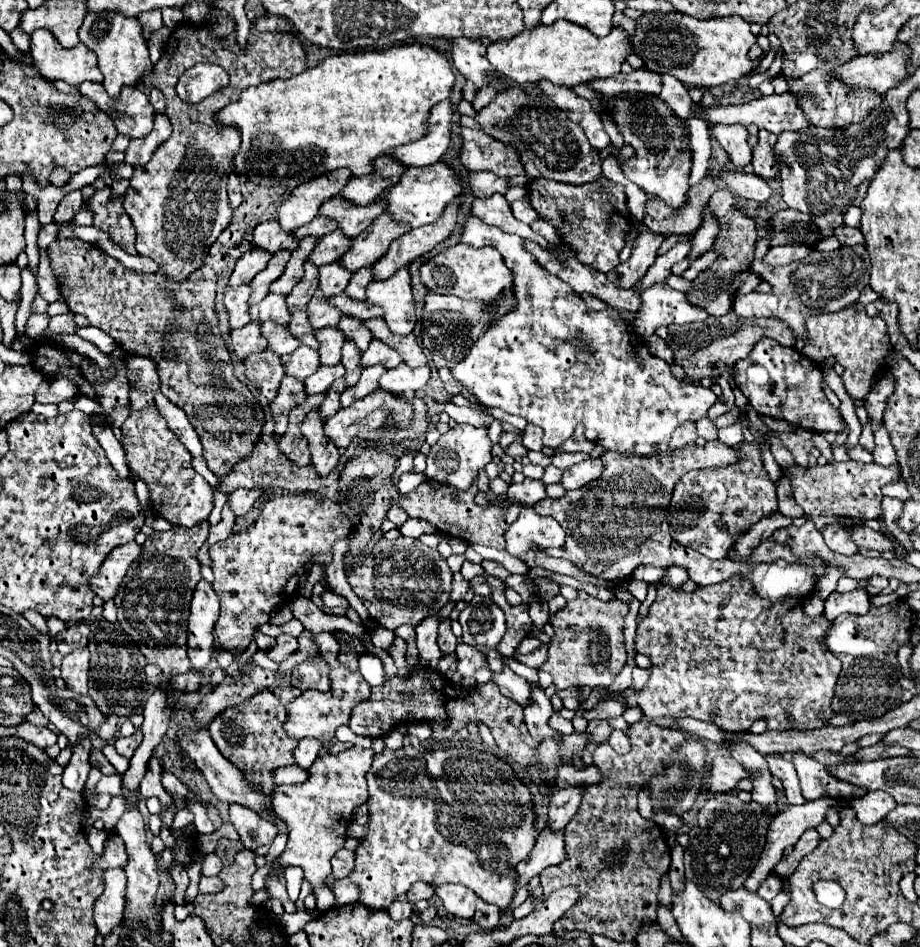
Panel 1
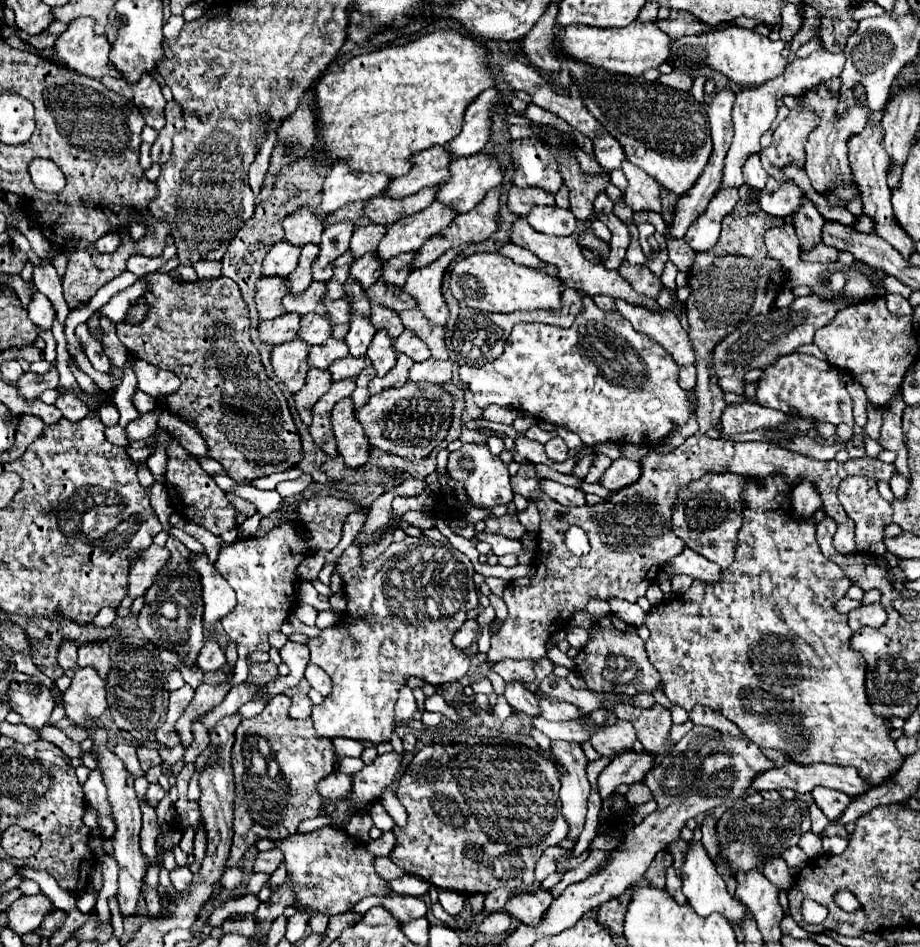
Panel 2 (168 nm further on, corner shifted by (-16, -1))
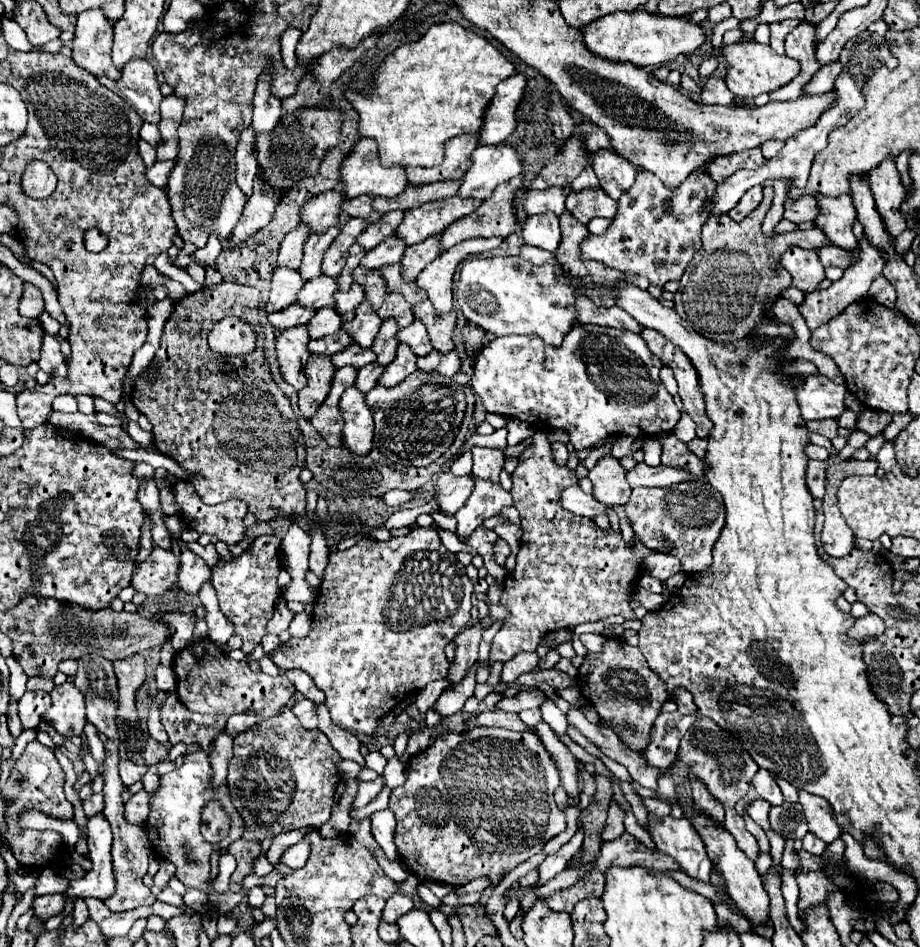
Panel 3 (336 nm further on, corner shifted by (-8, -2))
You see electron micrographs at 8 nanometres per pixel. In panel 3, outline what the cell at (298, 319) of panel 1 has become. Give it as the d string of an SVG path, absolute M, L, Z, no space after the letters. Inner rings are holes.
M354 283L350 291L338 291L336 293L336 309L342 315L342 319L352 319L352 315L356 313L356 307L364 301L364 289L360 287L360 283Z

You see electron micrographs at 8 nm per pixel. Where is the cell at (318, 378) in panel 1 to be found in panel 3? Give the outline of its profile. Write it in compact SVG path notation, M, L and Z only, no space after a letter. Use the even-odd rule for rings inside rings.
M350 343L348 349L332 355L332 363L334 367L346 367L346 365L352 365L356 369L368 365L368 363L374 363L376 361L376 353L372 349L364 349L360 347L358 343Z

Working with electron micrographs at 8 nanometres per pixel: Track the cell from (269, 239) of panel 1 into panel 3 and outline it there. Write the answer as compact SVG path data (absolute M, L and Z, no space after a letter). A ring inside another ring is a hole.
M338 189L332 191L324 191L316 197L312 197L302 213L300 213L300 221L302 225L306 225L312 233L322 233L326 229L330 229L332 225L338 223L340 219L340 205L344 203L344 193Z

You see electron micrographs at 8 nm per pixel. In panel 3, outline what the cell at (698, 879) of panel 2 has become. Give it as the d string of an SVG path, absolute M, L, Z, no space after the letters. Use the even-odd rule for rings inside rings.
M650 817L646 827L656 849L674 857L686 875L698 881L710 879L712 863L706 855L706 845L686 817L664 817L660 821Z

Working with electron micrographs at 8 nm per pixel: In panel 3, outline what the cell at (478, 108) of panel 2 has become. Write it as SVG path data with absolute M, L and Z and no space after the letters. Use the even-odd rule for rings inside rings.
M518 73L502 81L496 89L496 95L486 109L484 127L480 129L480 145L498 145L516 131L516 109L524 97L528 77Z

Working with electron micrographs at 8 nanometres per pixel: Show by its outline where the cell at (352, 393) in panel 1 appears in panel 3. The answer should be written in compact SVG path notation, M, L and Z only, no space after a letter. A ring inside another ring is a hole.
M400 343L396 359L384 369L378 385L384 387L396 387L404 377L408 377L410 373L414 373L416 367L416 355L412 353L412 349L406 343Z

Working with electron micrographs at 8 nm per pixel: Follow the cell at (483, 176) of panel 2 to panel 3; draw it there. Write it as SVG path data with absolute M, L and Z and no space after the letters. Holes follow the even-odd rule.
M480 145L472 153L472 167L462 179L460 197L488 199L492 191L522 173L524 157L510 145Z

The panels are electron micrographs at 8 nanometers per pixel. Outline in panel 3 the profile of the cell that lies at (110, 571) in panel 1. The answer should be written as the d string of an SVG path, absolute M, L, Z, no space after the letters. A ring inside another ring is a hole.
M154 547L152 555L148 561L144 561L134 577L132 577L132 587L148 597L162 595L164 591L174 589L178 583L178 569L180 569L180 559L172 551Z

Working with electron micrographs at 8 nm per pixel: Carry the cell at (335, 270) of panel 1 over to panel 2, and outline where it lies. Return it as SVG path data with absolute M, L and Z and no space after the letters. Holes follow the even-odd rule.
M366 254L354 260L354 264L350 266L350 278L354 278L366 290L368 286L372 286L372 282L380 278L380 270L382 270L382 262L374 254Z

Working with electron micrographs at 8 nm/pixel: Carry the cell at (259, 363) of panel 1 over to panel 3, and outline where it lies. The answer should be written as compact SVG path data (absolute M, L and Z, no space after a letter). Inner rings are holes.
M306 325L284 329L276 337L276 355L280 361L282 375L298 391L304 389L308 381L306 371L304 371L306 361L310 357L308 341L310 341L310 335L308 335Z

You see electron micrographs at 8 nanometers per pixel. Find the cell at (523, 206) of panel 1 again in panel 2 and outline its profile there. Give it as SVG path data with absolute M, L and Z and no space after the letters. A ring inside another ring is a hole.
M534 206L526 220L534 230L554 236L568 236L576 228L576 218L572 210L558 206Z

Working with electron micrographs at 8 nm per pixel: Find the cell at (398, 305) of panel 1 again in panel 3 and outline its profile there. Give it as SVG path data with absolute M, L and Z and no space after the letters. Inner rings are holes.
M492 237L492 239L468 239L462 241L448 251L444 251L438 259L434 259L426 269L418 275L416 283L420 289L428 293L428 299L434 303L438 313L446 313L452 309L452 277L458 267L468 255L474 253L486 253L496 249L504 239Z

